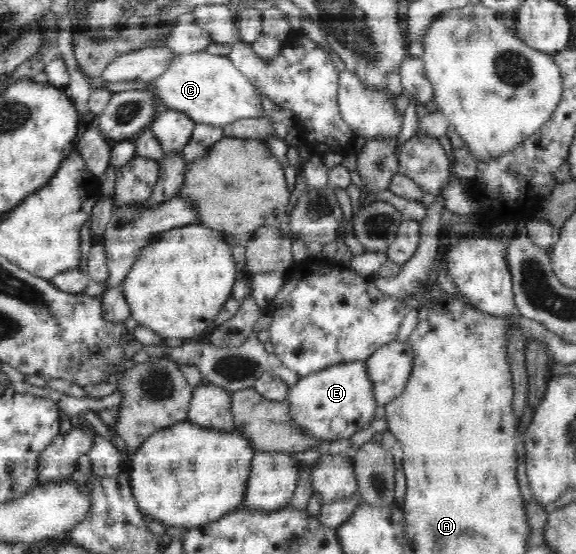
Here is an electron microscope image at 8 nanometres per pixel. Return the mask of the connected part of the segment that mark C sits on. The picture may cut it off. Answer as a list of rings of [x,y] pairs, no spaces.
[[[205,50],[174,54],[165,73],[154,79],[151,86],[158,103],[182,111],[196,123],[223,127],[237,119],[267,115],[261,106],[262,95],[234,63],[227,56],[213,55]]]

